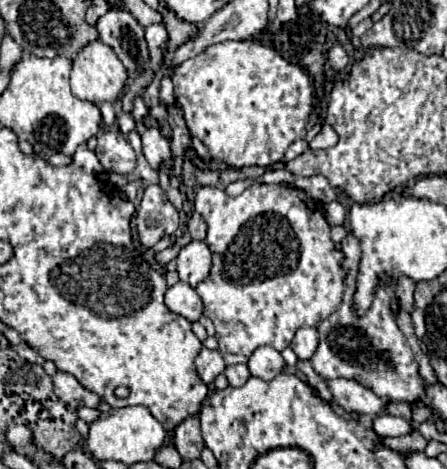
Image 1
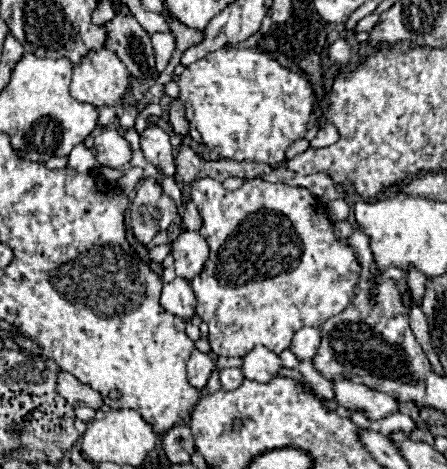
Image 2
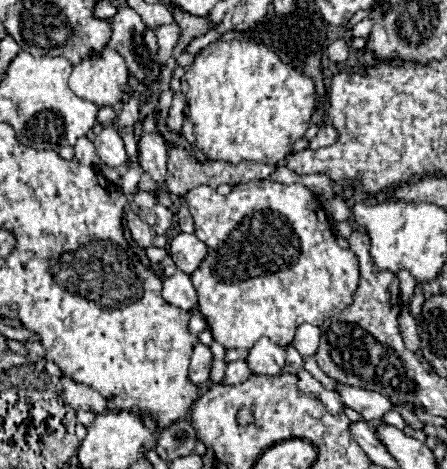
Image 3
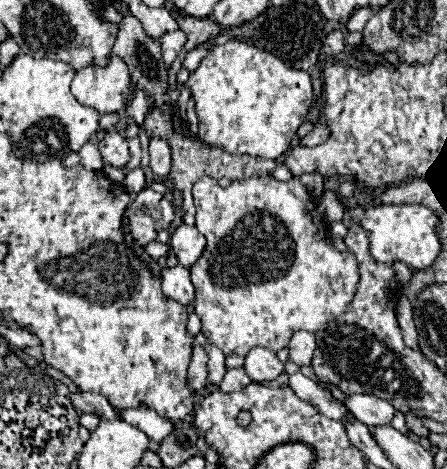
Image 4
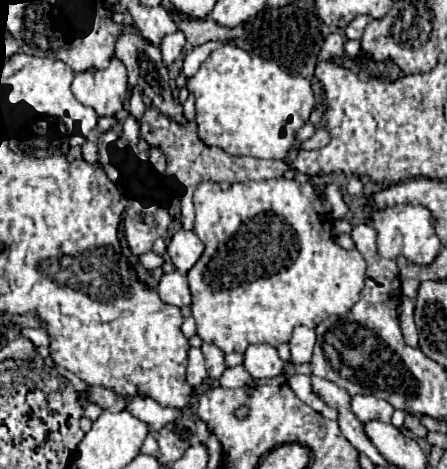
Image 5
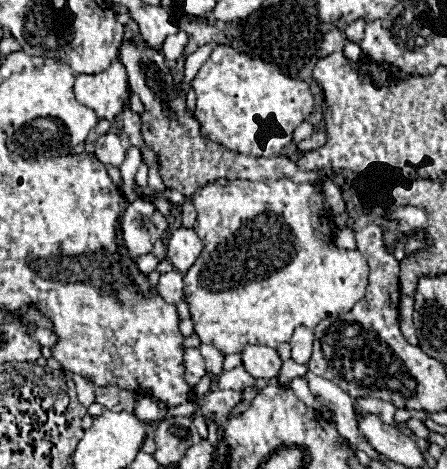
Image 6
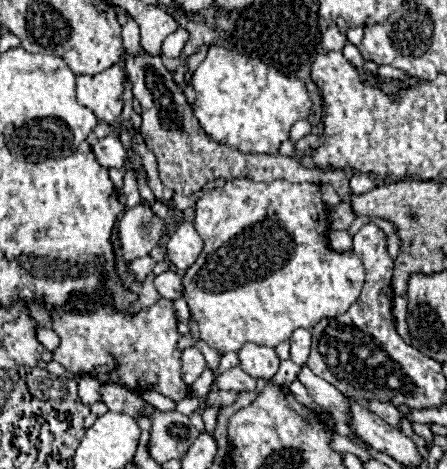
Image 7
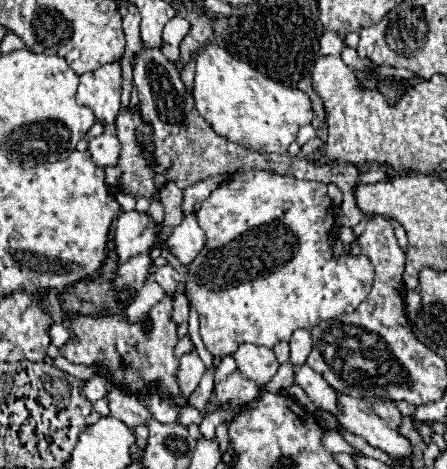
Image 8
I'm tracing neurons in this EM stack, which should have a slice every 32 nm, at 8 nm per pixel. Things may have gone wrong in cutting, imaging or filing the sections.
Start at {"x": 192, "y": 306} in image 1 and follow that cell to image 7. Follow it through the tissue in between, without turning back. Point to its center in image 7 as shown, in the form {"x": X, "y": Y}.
{"x": 168, "y": 283}

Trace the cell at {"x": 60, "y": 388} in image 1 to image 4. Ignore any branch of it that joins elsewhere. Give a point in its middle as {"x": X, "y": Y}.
{"x": 86, "y": 402}

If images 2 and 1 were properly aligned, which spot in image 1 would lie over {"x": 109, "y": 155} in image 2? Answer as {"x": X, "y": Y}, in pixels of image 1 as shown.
{"x": 114, "y": 159}

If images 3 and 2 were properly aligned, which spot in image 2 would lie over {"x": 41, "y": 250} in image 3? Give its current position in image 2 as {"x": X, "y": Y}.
{"x": 39, "y": 262}

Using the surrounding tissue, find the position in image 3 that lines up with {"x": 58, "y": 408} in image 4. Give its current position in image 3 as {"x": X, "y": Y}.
{"x": 58, "y": 404}

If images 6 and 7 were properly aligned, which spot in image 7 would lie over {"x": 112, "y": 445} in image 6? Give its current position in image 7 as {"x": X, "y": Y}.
{"x": 113, "y": 446}

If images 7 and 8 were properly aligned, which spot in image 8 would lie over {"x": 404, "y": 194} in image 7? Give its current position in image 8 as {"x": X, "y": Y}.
{"x": 404, "y": 188}

